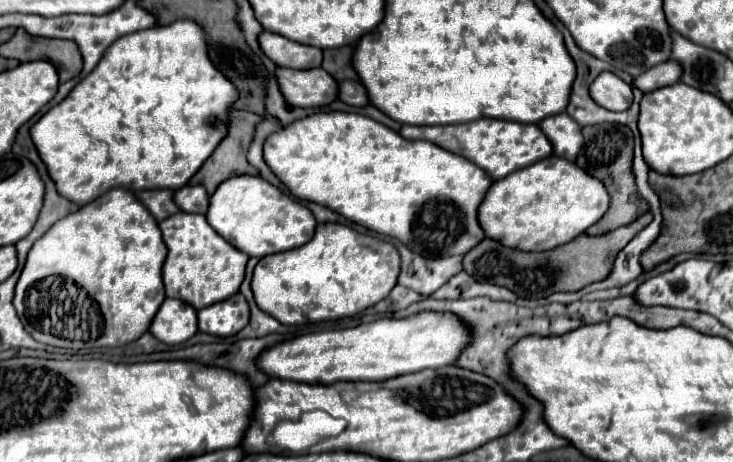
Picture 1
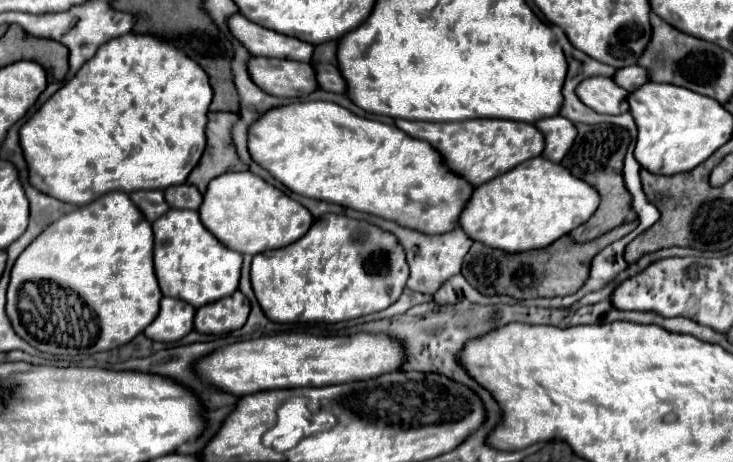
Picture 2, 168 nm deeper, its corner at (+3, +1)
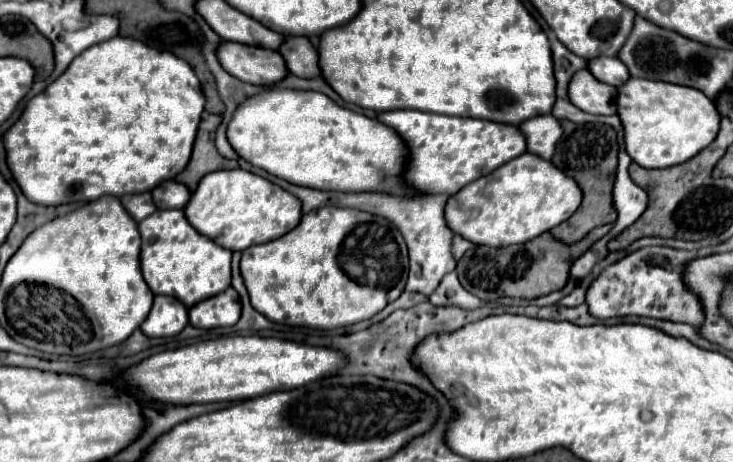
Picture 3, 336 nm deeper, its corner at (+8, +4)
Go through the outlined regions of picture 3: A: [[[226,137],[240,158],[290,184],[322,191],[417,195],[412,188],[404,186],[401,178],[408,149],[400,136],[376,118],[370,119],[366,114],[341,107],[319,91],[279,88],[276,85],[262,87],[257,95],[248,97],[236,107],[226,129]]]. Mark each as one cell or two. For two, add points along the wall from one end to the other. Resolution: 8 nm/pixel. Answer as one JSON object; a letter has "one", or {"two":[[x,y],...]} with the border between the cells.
{"A":"one"}

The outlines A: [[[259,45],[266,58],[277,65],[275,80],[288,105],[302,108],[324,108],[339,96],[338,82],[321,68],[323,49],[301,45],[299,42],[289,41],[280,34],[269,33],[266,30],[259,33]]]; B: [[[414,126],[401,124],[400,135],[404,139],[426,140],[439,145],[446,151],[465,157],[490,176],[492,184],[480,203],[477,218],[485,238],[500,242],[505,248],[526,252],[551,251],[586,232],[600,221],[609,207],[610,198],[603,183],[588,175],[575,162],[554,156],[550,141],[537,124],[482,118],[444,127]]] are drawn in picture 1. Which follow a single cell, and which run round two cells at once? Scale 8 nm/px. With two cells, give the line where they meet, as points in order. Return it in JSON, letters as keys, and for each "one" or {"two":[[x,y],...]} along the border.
{"A":{"two":[[277,67],[299,69],[320,68]]},"B":{"two":[[552,154],[532,164],[509,172],[502,178],[492,182]]}}

